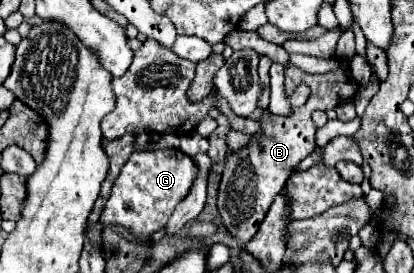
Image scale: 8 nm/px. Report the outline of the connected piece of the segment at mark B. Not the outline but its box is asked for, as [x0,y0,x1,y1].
[216,30,358,244]

